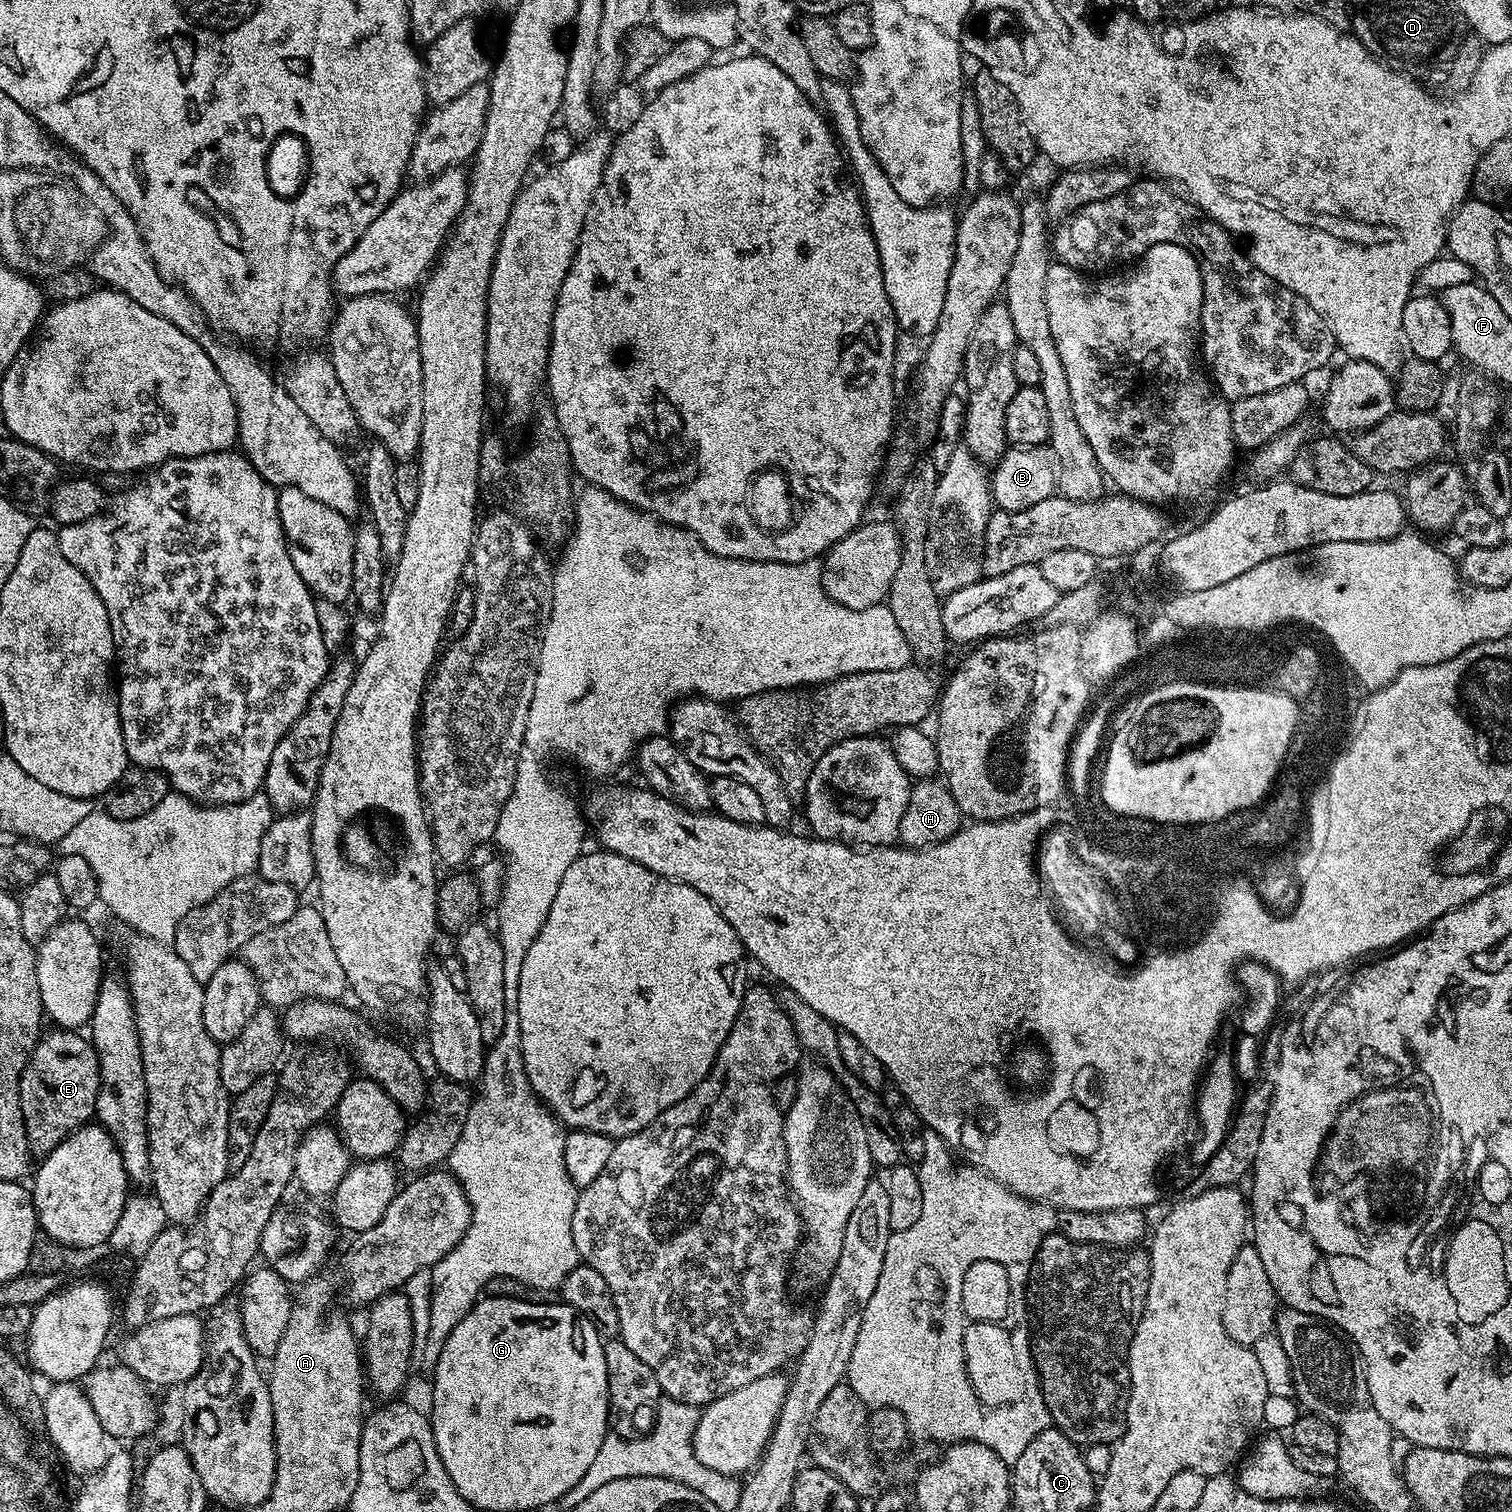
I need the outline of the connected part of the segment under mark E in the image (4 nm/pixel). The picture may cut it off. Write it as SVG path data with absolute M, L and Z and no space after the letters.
M76 1030L45 1031L36 1042L36 1048L28 1055L24 1072L20 1075L20 1109L28 1139L28 1151L33 1157L43 1158L51 1154L72 1132L83 1128L96 1115L96 1099L100 1089L100 1063L91 1039Z

